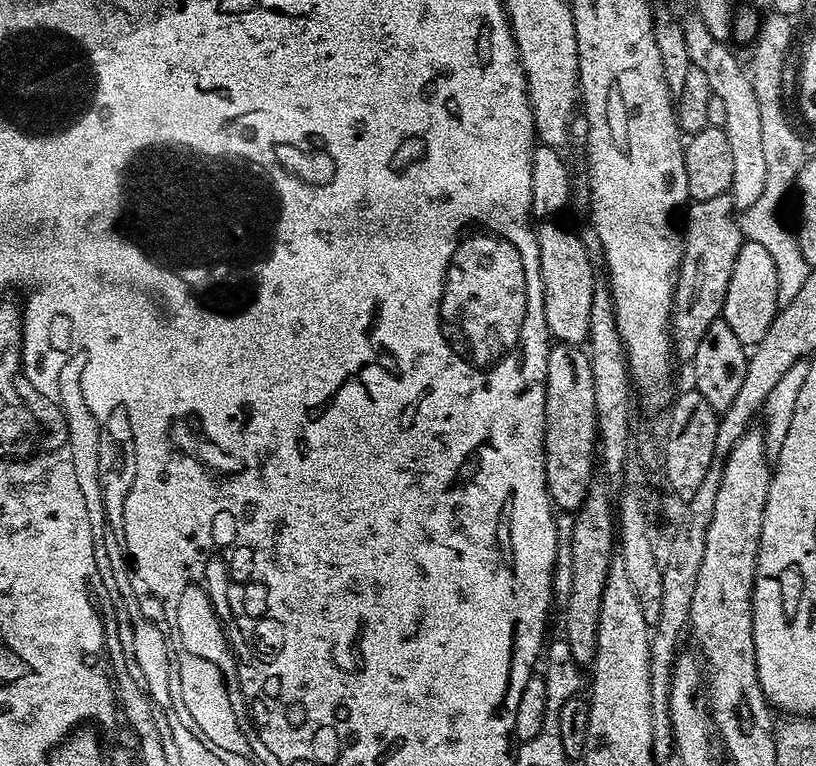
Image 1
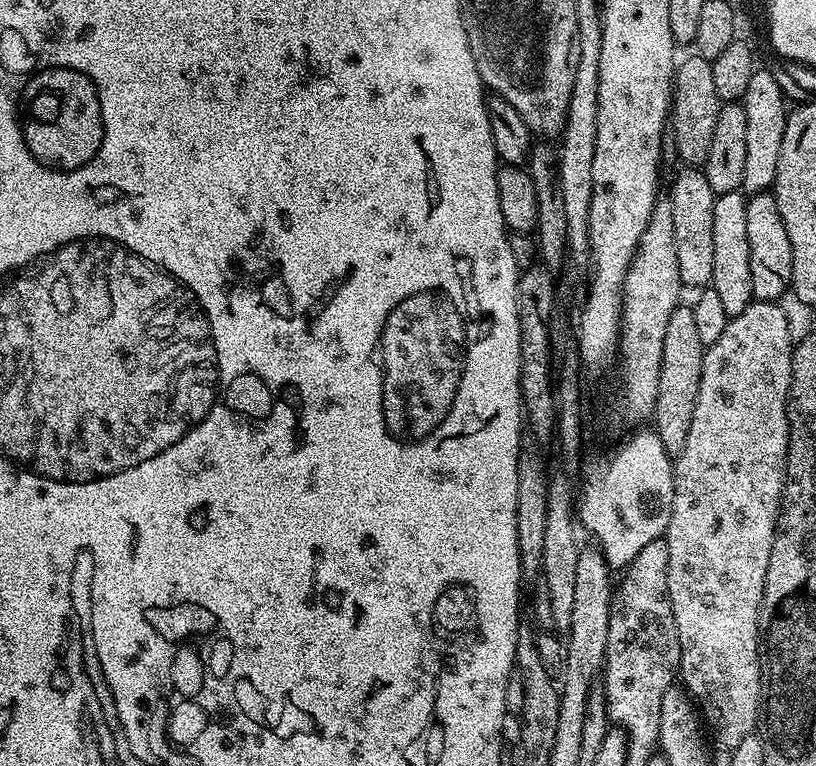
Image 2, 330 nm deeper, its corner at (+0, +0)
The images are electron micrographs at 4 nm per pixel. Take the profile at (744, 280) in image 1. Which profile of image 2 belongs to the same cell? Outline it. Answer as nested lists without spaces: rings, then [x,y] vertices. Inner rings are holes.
[[[743,191],[719,193],[714,202],[714,270],[710,287],[718,293],[718,299],[729,318],[742,314],[754,297],[750,286],[750,242],[746,238],[746,206]]]

